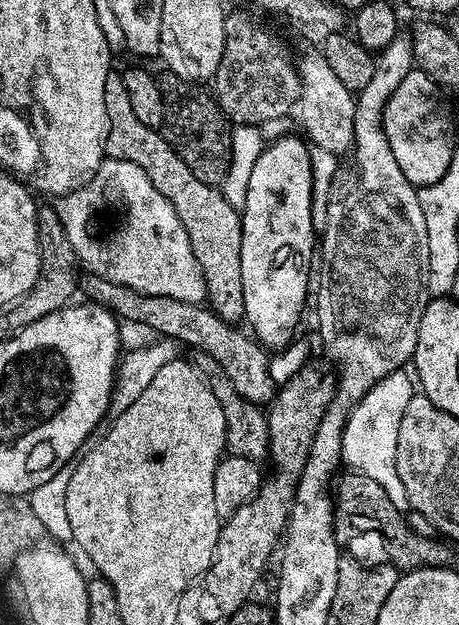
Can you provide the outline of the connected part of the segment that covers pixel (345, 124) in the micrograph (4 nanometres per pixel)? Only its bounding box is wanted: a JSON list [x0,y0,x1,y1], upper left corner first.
[296,48,355,154]

